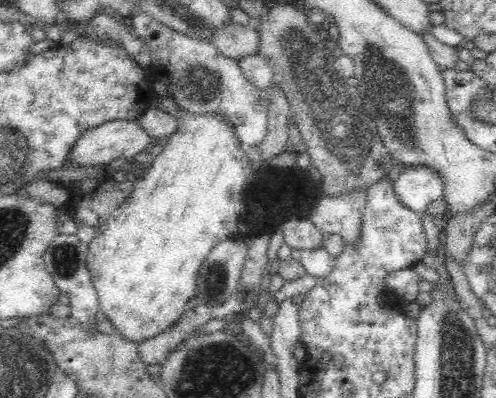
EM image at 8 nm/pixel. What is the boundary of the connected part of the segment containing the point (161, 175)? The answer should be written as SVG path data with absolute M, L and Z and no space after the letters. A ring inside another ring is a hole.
M161 96L158 98L157 108L175 116L177 118L176 128L174 134L168 137L167 144L163 151L159 155L154 156L154 161L147 172L135 176L133 191L127 196L127 199L123 200L123 203L114 211L111 212L109 219L102 226L98 227L95 237L88 243L88 253L86 257L87 268L89 268L89 274L91 274L91 282L97 290L97 305L99 311L103 312L111 324L113 324L114 331L121 334L123 338L135 340L141 343L143 340L156 336L159 332L167 329L170 325L173 325L180 315L185 313L187 308L187 301L197 296L197 271L203 263L203 259L207 259L209 251L219 243L219 241L225 241L227 237L235 238L240 237L240 232L237 227L239 213L244 208L243 203L243 191L245 191L251 178L256 174L256 170L243 151L243 144L235 136L235 130L233 126L221 118L219 114L205 112L202 114L195 114L195 112L180 109L176 104L176 101L170 96Z

